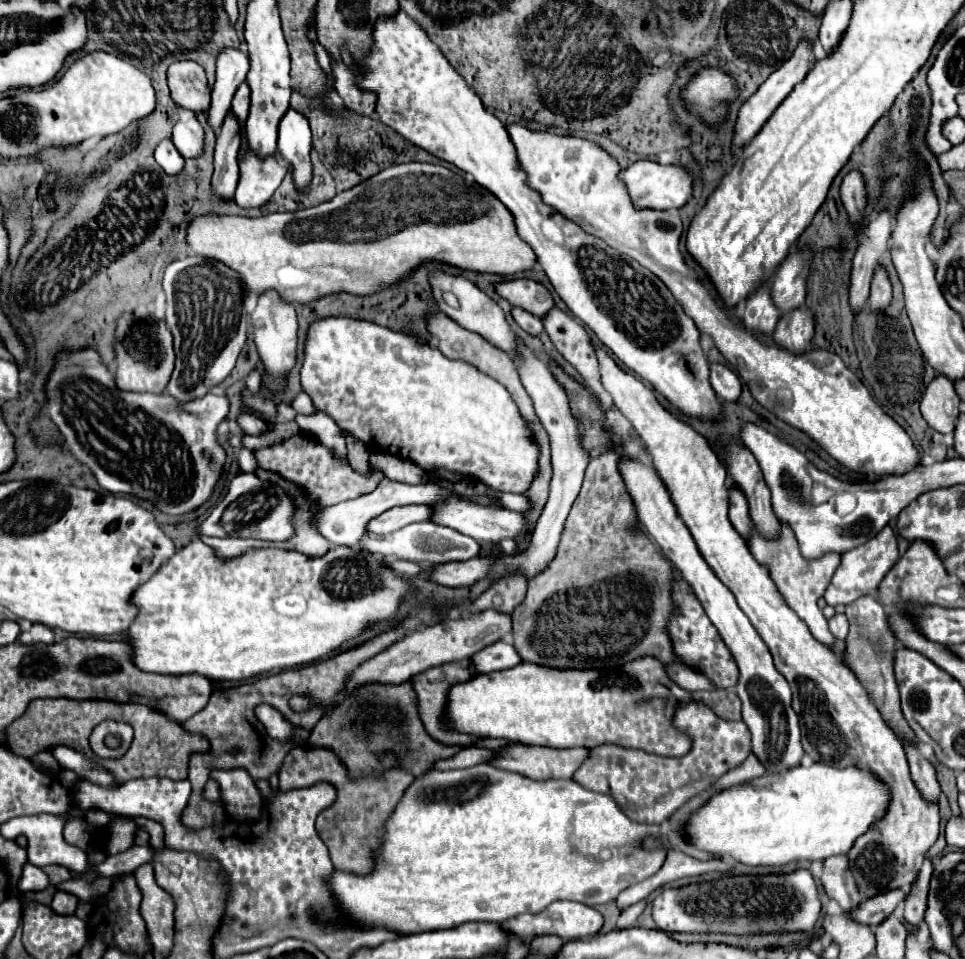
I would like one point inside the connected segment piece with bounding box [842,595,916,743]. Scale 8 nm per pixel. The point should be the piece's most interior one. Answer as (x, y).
(869, 649)

